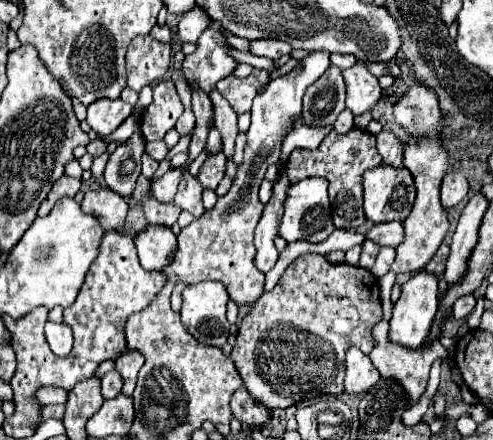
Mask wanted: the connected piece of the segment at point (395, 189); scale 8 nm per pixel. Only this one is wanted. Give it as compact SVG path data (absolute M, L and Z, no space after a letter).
M377 166L363 174L365 216L373 224L405 220L415 202L415 182L411 172L401 166Z

